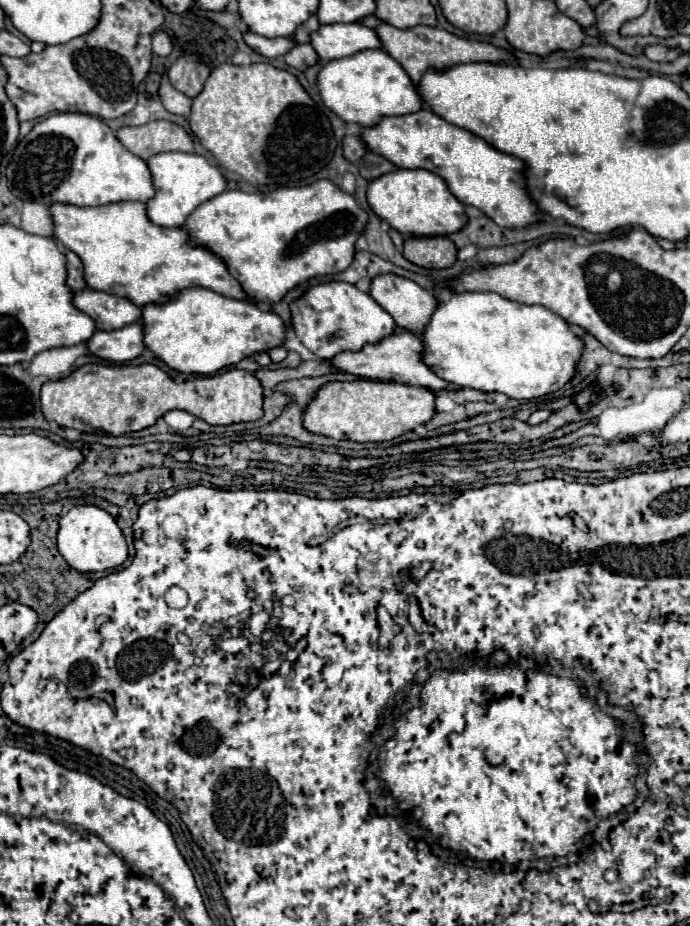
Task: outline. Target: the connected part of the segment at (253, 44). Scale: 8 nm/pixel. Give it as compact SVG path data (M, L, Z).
M246 32L244 40L254 52L258 52L266 58L286 56L286 52L290 52L290 48L296 46L294 40L290 40L290 38L264 38L264 36L254 34L254 32Z

